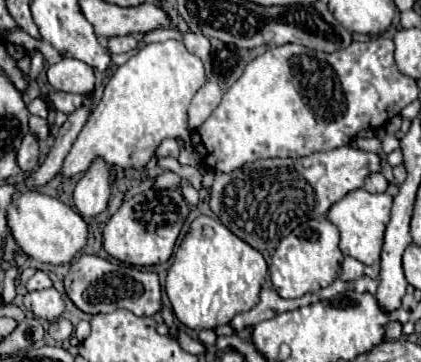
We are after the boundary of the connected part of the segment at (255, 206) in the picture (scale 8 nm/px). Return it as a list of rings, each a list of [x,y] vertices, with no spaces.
[[[341,146],[303,158],[255,160],[229,174],[217,172],[209,206],[235,236],[259,252],[273,254],[279,240],[291,234],[301,222],[323,218],[331,204],[351,190],[363,188],[371,174],[381,172],[381,162],[377,152],[365,152],[353,146]]]

